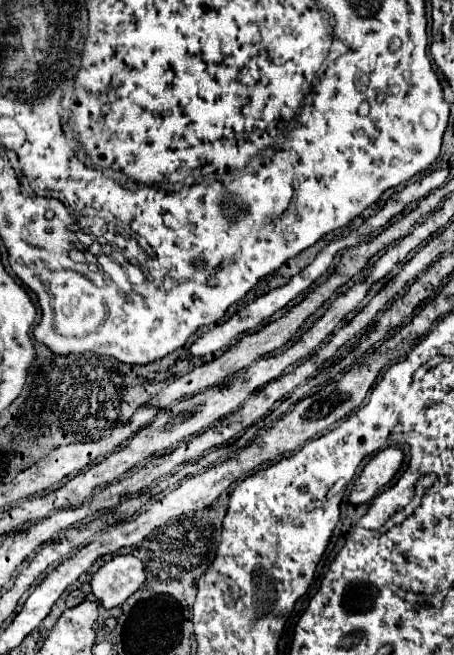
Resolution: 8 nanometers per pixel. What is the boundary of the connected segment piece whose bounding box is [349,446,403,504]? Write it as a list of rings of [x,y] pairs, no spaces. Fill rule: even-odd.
[[[389,446],[377,452],[353,482],[349,502],[351,504],[369,502],[385,484],[391,482],[401,464],[403,464],[403,450],[399,446]]]

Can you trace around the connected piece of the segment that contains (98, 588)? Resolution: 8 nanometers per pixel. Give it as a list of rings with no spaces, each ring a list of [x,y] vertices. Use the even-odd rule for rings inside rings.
[[[119,554],[107,560],[93,576],[93,594],[105,608],[123,604],[145,582],[145,568],[133,554]]]

